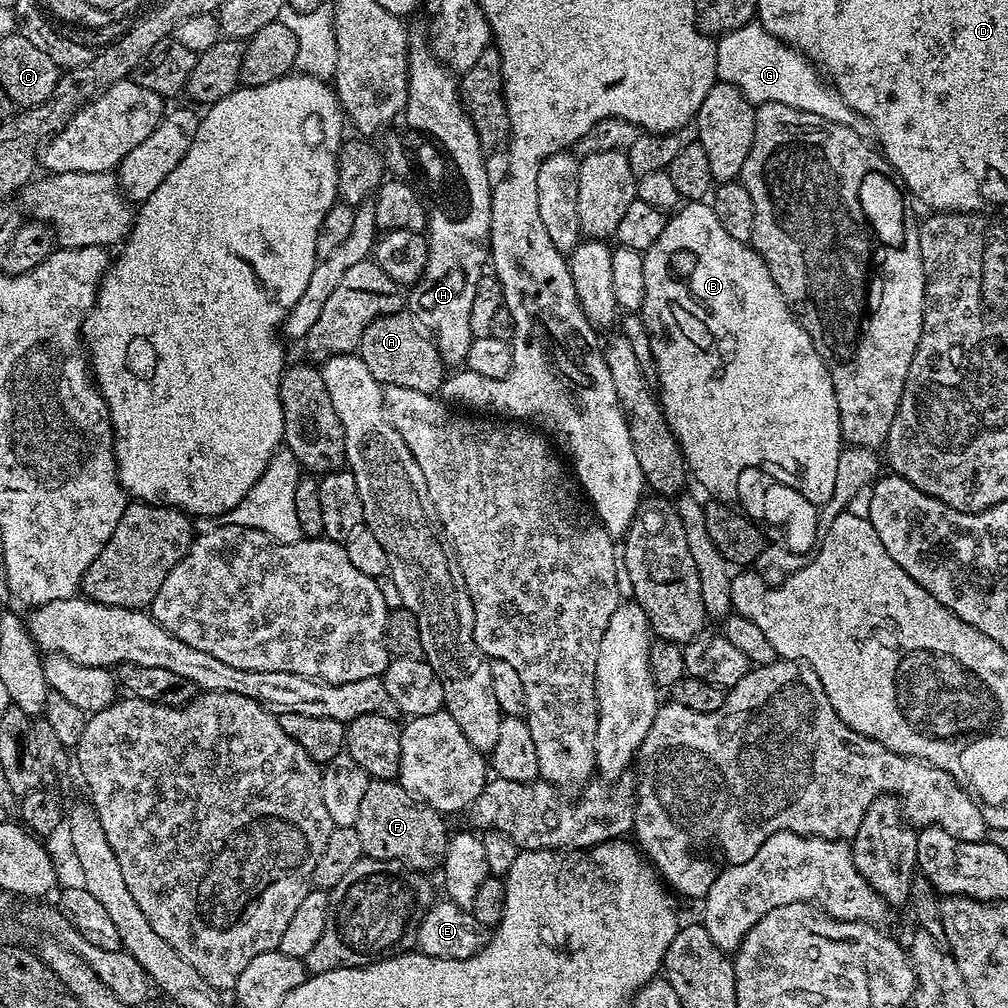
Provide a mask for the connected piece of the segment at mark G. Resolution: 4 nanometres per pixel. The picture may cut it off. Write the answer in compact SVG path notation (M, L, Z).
M753 22L733 32L727 32L725 36L719 37L715 43L715 75L723 83L733 84L753 106L759 106L766 102L778 102L782 106L790 106L798 110L806 110L810 114L818 114L818 118L826 118L830 122L845 124L848 128L859 129L861 127L860 117L856 115L853 108L846 106L846 102L838 95L831 83L822 78L816 65L807 56L797 52L795 48L771 36L759 22Z

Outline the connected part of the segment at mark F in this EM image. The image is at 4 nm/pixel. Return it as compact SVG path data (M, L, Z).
M369 779L366 794L362 797L362 806L358 806L358 818L355 830L358 838L362 838L364 856L370 860L397 860L413 870L429 870L441 863L448 845L450 828L444 825L445 817L434 811L424 801L409 794L396 780Z

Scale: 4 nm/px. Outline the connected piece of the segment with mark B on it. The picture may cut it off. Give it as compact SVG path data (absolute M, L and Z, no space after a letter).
M688 202L675 214L668 216L666 230L662 230L658 242L654 242L654 246L650 246L644 253L644 274L646 290L642 315L646 330L650 334L650 346L654 350L658 399L664 410L664 420L678 442L691 479L696 479L709 492L709 497L728 502L735 497L736 483L742 470L758 467L773 481L793 487L817 506L827 505L834 494L834 482L838 478L838 458L842 451L838 398L834 394L828 368L822 362L818 350L814 350L814 342L810 342L808 332L802 330L802 326L792 315L778 286L774 286L774 278L770 278L770 270L766 270L764 259L757 254L755 248L730 238L730 234L722 230L722 222L716 220L711 203Z

